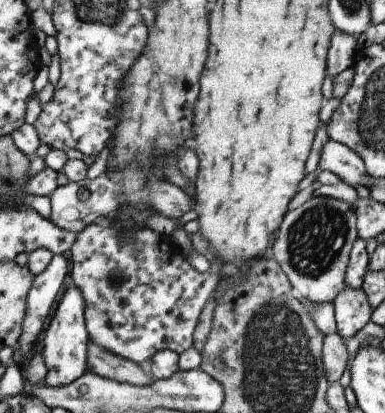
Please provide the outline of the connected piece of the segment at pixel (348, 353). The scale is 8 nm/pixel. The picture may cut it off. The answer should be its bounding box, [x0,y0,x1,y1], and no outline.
[324,332,353,382]

